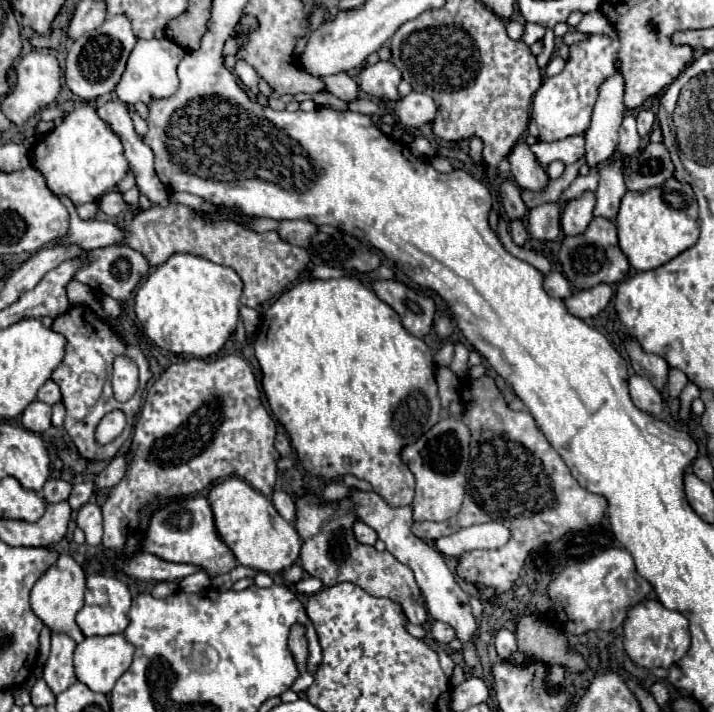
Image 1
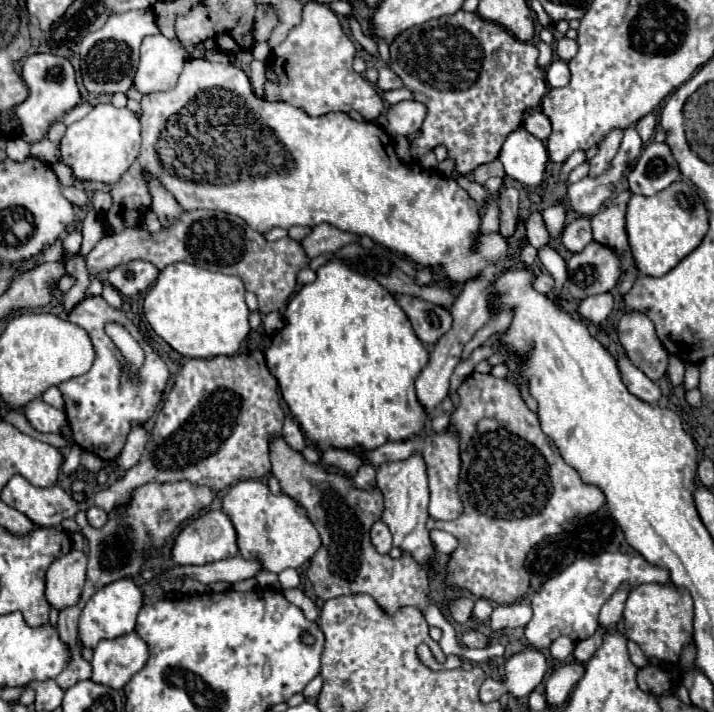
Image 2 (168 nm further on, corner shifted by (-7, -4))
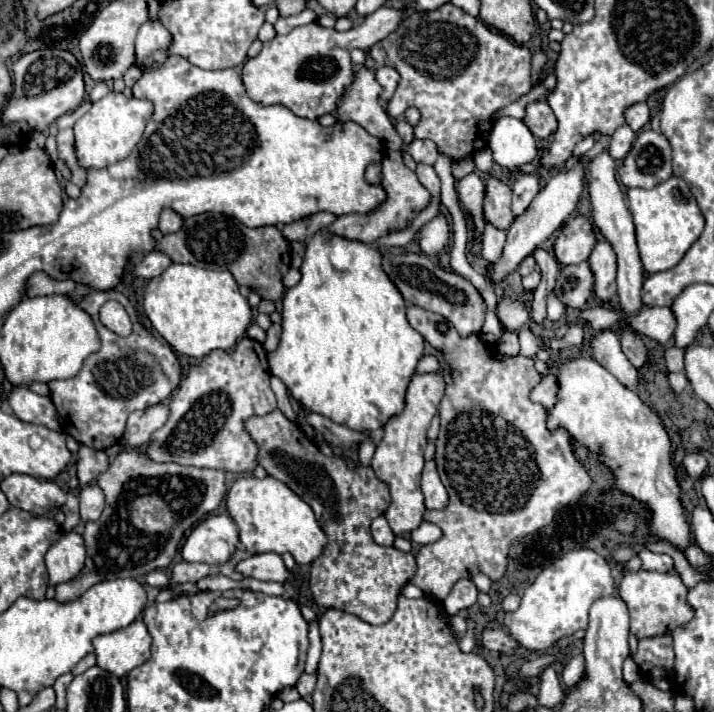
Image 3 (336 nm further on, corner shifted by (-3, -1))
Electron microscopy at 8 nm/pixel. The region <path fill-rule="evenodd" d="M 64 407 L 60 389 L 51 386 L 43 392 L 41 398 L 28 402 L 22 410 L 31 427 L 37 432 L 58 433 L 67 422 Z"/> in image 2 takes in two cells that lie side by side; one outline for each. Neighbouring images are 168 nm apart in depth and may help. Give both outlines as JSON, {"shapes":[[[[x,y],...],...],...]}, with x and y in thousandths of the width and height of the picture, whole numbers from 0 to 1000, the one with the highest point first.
{"shapes":[[[[78,542],[64,546],[57,556],[57,562],[64,565],[64,567],[70,567],[70,570],[76,570],[76,573],[81,573],[81,576],[88,576],[91,572],[84,546]]],[[[57,559],[39,565],[31,576],[43,600],[56,608],[81,608],[94,593],[92,580],[88,576],[64,567]]]]}

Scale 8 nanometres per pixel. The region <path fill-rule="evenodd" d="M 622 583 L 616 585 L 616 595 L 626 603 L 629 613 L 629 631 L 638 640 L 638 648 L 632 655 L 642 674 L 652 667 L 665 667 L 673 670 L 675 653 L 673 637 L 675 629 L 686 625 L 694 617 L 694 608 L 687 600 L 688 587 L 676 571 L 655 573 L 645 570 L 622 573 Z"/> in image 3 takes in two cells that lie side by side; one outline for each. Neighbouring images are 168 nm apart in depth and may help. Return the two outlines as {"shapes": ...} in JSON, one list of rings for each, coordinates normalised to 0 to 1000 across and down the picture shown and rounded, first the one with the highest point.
{"shapes":[[[[903,801],[871,805],[871,819],[863,822],[863,836],[877,847],[881,861],[881,886],[891,897],[923,895],[944,889],[972,867],[972,854],[962,843],[964,824],[947,802],[917,805]]],[[[933,890],[894,899],[894,910],[885,923],[899,947],[919,935],[941,942],[945,928],[943,895]]]]}

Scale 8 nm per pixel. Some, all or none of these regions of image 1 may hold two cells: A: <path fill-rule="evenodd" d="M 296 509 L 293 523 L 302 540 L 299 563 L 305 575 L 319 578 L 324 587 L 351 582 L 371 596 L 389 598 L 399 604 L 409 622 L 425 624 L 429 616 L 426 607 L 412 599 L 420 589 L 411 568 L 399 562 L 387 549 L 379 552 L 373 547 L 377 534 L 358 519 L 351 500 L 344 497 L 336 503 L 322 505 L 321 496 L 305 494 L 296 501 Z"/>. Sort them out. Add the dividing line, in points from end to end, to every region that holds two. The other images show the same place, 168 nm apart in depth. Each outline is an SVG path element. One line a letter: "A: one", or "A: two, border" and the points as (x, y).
A: two, border (357, 518), (351, 528), (354, 537), (360, 543), (372, 545)

